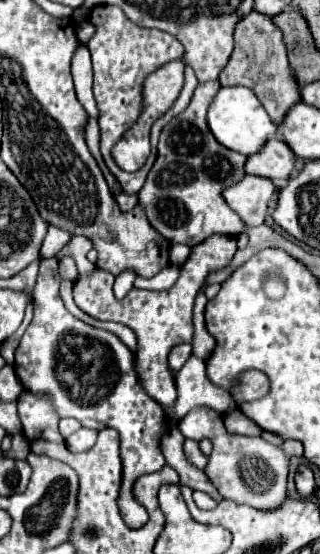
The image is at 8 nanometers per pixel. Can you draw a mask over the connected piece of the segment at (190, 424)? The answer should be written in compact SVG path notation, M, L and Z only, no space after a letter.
M205 406L189 411L178 423L178 428L187 439L210 439L214 449L208 457L206 475L224 499L248 505L258 511L276 511L286 501L288 485L288 457L280 447L266 443L262 437L230 435L224 429L223 416Z

